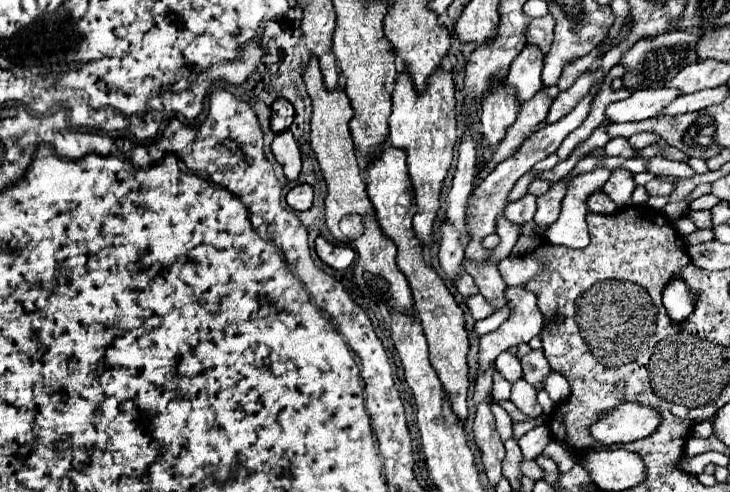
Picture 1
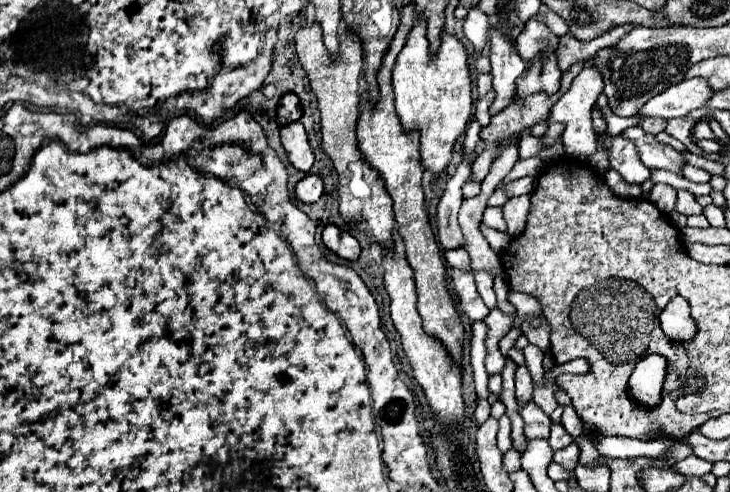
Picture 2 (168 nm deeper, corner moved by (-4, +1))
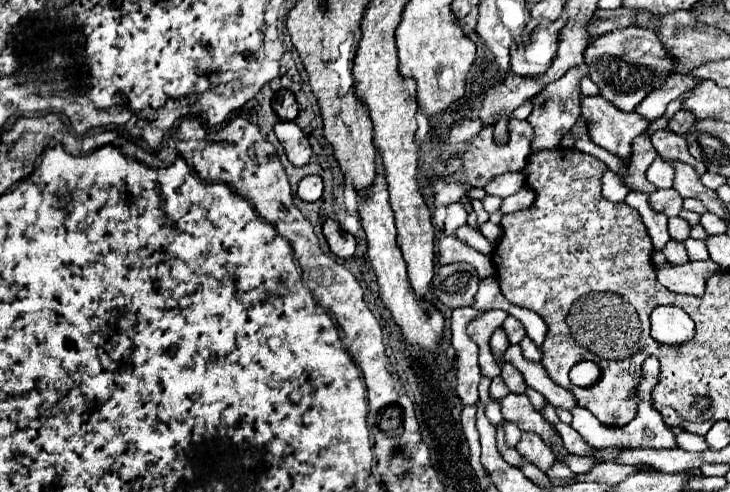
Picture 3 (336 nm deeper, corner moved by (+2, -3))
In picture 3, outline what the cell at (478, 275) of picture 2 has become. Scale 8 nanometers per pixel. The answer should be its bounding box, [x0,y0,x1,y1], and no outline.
[452,310,482,406]

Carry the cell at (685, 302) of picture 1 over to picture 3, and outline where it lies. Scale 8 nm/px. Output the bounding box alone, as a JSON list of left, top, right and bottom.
[652,306,694,344]

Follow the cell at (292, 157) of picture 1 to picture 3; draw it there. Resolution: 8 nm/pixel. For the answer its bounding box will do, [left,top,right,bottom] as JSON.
[274,122,312,166]

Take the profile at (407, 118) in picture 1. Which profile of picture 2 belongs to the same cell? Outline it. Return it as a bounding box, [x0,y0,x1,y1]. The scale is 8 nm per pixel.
[392,20,472,176]

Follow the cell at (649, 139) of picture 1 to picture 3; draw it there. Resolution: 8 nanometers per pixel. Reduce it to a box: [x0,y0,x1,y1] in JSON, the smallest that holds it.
[652,130,706,176]

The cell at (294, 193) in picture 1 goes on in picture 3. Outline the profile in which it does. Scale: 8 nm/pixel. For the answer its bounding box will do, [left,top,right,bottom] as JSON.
[298,176,324,202]

